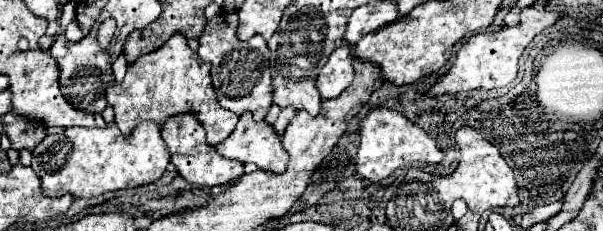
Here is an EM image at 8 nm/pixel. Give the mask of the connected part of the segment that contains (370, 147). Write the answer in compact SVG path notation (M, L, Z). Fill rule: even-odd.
M387 107L371 109L363 117L359 125L359 137L361 137L361 145L357 149L355 169L357 169L357 175L361 175L363 179L371 183L377 183L389 177L399 167L409 167L413 163L441 163L443 161L443 151L421 127L413 125L399 111L393 111Z

